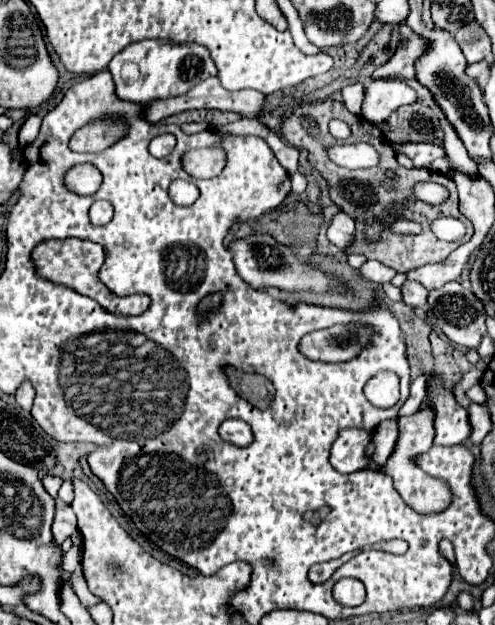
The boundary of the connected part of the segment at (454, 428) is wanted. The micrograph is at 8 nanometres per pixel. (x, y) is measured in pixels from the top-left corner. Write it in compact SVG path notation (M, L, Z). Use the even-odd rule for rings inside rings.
M432 390L432 404L436 410L436 438L434 444L456 446L468 440L472 434L472 426L468 420L468 412L450 396L450 390ZM438 392L438 394L436 394Z

